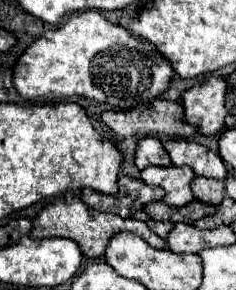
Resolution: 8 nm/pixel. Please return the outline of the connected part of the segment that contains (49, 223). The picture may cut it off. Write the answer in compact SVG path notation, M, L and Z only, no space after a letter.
M78 196L72 202L64 202L64 200L56 200L52 204L48 204L36 218L34 218L34 228L30 232L30 238L50 238L50 236L62 236L62 238L70 238L74 242L78 242L82 254L86 258L100 258L106 254L106 246L110 242L110 238L118 232L132 232L140 238L144 238L152 248L166 248L164 238L156 236L144 222L138 222L136 218L120 218L116 214L108 214L108 212L94 212L90 210Z

